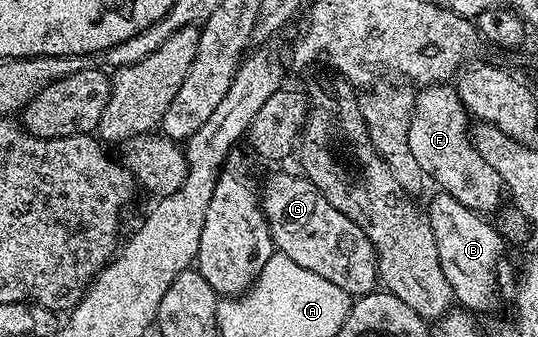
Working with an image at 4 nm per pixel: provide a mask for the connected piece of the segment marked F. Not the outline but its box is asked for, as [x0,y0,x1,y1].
[408,83,504,213]

